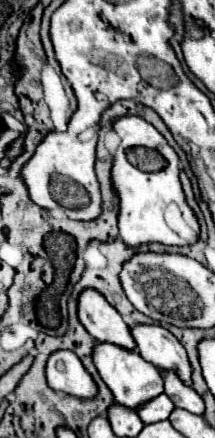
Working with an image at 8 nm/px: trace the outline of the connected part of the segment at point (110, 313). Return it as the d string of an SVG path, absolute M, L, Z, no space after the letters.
M96 290L80 294L80 322L98 340L116 344L124 350L136 350L130 328L124 318Z

